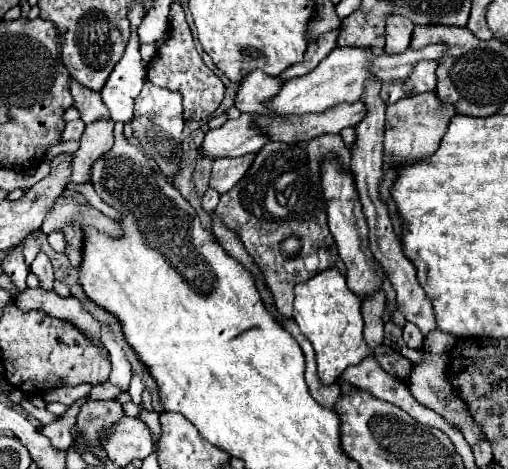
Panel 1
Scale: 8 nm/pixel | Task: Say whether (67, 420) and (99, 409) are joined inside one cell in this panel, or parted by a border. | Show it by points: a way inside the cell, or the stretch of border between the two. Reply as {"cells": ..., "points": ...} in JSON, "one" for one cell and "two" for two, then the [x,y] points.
{"cells":"two","points":[[76,425],[77,417],[80,413],[80,410],[82,409],[82,406],[86,404],[86,402],[91,401]]}

